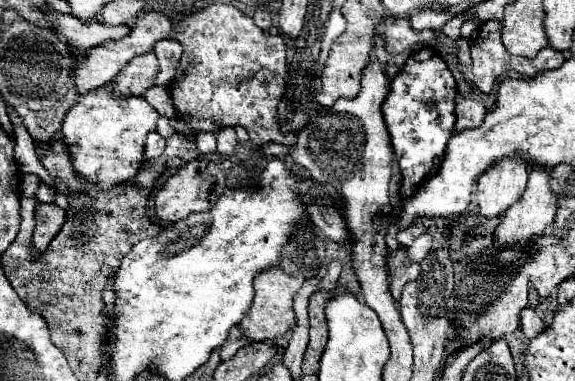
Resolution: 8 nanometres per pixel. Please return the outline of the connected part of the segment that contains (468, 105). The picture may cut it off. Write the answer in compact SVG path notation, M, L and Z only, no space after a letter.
M456 96L456 130L466 130L466 128L474 128L480 126L484 120L486 108L482 102L478 100L470 100L464 96Z

